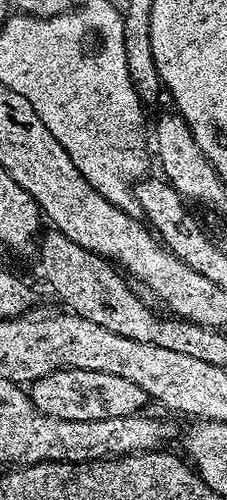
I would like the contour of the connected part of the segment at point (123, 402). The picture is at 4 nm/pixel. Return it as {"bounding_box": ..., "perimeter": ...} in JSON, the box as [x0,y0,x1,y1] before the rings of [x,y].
{"bounding_box":[29,369,150,420],"perimeter":[[[64,369],[50,373],[29,385],[33,406],[41,414],[60,420],[108,420],[141,413],[150,399],[139,385],[122,376],[88,369]]]}

